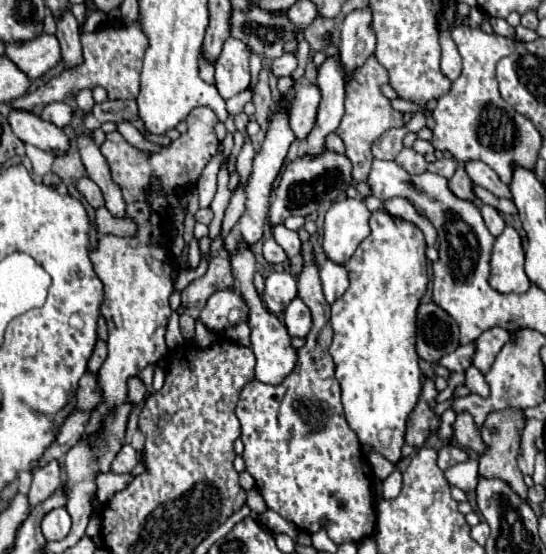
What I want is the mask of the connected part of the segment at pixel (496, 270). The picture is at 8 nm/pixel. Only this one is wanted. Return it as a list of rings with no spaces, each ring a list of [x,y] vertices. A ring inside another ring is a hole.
[[[506,227],[500,237],[496,237],[494,251],[492,251],[492,261],[490,261],[490,287],[496,289],[498,293],[526,293],[530,287],[530,279],[524,273],[524,249],[522,241],[516,229]]]

